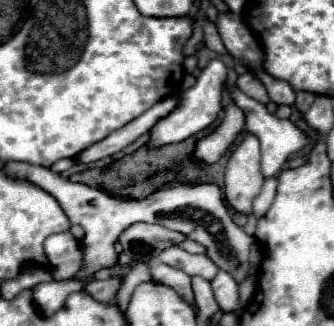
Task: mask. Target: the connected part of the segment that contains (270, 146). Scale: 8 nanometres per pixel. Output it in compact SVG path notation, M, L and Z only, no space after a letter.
M237 87L227 89L227 93L229 93L231 101L235 101L235 105L239 105L239 109L243 109L243 113L247 113L245 131L247 133L255 133L255 137L261 143L261 171L263 171L263 175L265 177L277 175L281 171L281 165L285 163L285 159L291 153L303 149L303 145L307 143L307 137L289 119L279 119L279 117L271 115L263 103L259 103L259 101L255 101L255 99L243 95L243 93L239 93Z

